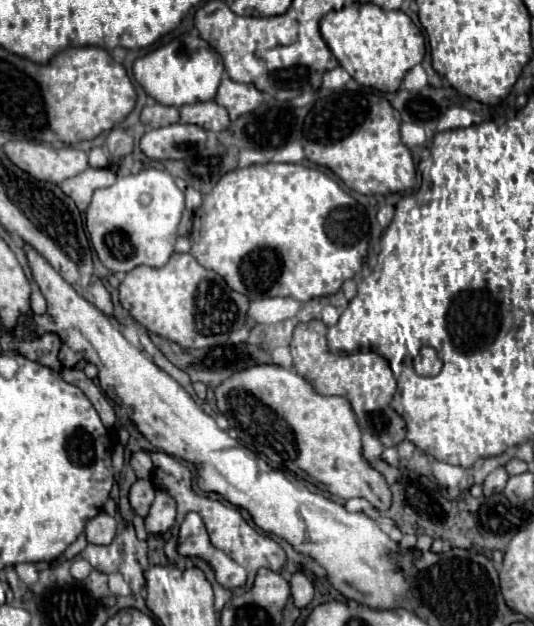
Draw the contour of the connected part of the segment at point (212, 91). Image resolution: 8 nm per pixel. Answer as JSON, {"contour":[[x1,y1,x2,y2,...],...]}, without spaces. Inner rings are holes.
{"contour":[[182,34,134,62,134,78,144,88,144,92,156,102,174,108,192,102,212,100,216,96,222,72,224,66,218,54,210,48,206,40,192,34]]}

